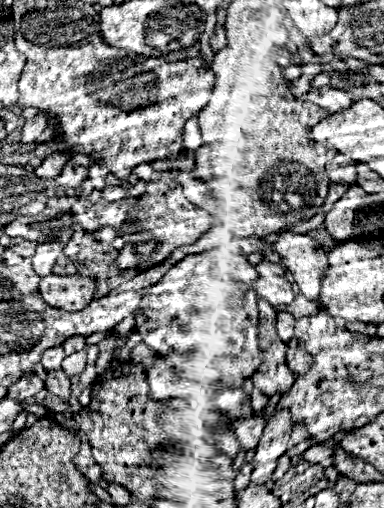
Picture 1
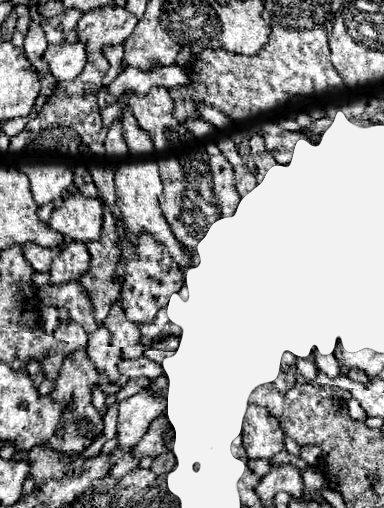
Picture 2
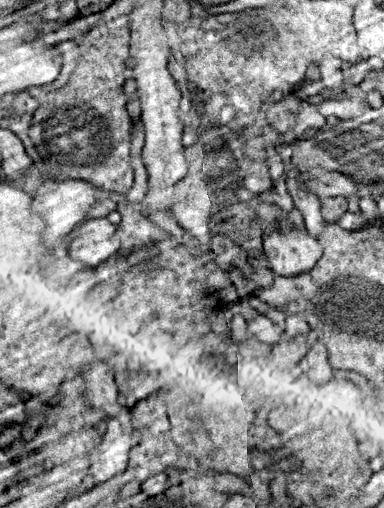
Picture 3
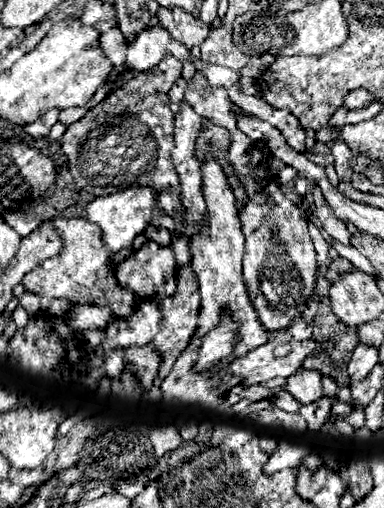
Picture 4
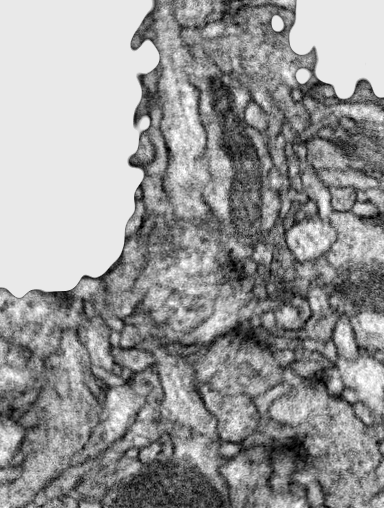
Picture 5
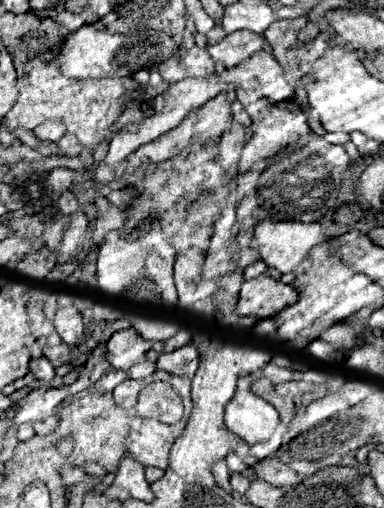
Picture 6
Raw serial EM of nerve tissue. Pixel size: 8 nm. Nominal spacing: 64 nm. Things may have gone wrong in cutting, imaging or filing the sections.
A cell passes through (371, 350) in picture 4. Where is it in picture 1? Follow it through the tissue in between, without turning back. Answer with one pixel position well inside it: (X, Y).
(52, 359)

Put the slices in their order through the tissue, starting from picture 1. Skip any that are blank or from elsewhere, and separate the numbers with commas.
1, 3, 5, 2, 4, 6

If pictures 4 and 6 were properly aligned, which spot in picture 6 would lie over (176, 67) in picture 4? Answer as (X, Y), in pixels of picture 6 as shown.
(242, 92)

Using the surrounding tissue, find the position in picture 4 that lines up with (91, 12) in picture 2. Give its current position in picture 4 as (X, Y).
(167, 10)

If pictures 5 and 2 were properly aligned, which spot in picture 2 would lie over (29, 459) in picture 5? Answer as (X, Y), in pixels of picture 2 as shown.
(32, 495)

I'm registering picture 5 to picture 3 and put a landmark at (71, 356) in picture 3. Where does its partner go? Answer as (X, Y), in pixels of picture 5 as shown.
(68, 319)

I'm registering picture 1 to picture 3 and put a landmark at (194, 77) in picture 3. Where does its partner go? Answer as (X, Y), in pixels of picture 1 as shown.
(176, 130)

